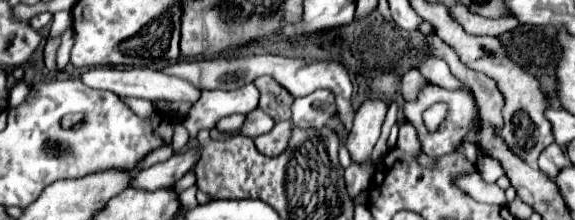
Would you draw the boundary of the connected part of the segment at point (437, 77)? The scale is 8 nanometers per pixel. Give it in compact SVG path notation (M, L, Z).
M429 58L421 64L419 72L429 78L433 84L437 86L443 86L447 90L465 90L465 92L471 92L467 84L461 84L461 80L457 80L451 72L449 72L449 66L441 60L441 58Z

